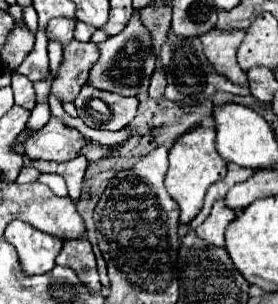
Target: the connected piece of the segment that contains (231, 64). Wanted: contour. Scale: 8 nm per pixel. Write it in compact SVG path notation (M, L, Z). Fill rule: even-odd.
M217 28L201 34L201 42L205 48L207 60L213 64L213 68L227 76L231 82L239 86L247 86L247 74L239 68L235 52L237 46L243 40L245 30L231 30L231 32L221 32Z

